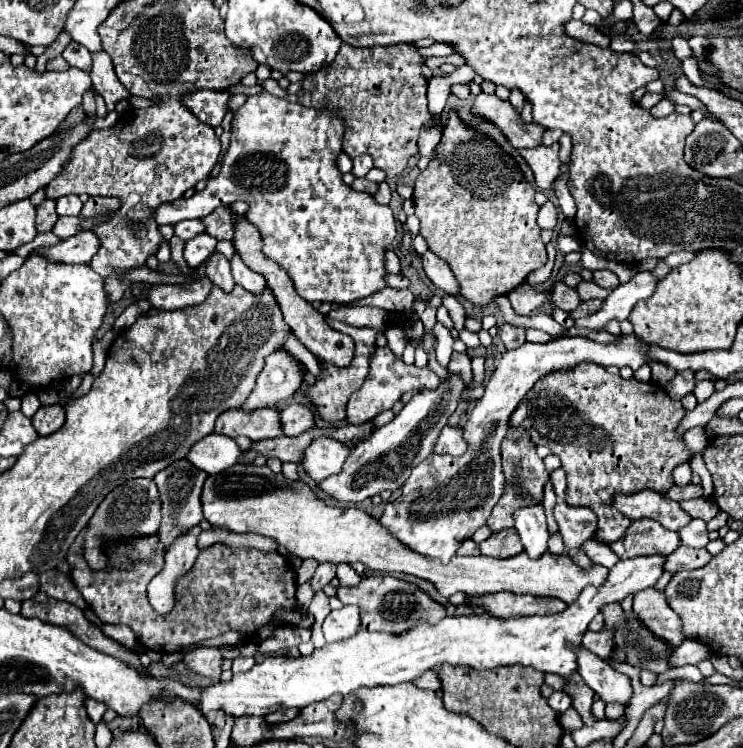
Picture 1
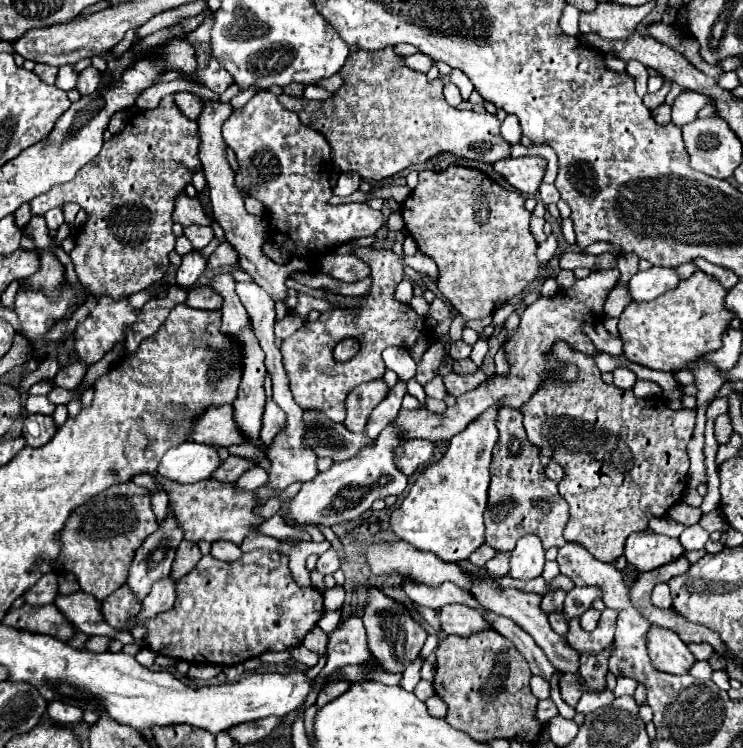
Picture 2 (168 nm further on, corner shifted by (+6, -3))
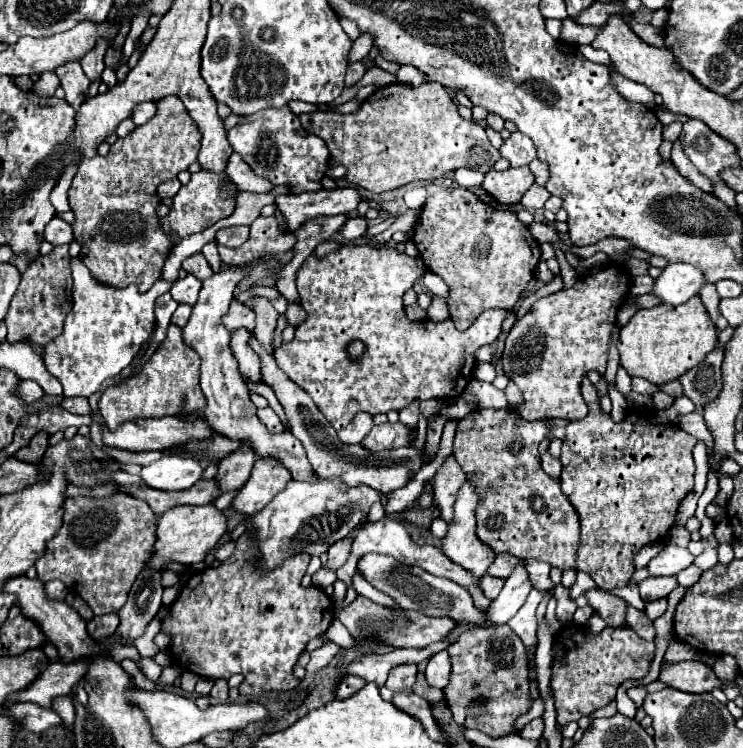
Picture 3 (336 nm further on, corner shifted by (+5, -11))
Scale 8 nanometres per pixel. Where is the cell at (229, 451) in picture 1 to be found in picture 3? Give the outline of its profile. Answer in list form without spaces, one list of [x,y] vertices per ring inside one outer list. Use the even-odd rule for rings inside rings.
[[[165,456],[141,470],[141,478],[149,488],[157,490],[185,490],[199,482],[203,466],[193,458]]]

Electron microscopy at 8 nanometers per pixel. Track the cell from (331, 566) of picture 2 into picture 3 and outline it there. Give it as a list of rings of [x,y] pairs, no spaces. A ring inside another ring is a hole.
[[[343,538],[343,540],[339,540],[339,542],[335,542],[331,548],[329,548],[329,560],[327,560],[327,566],[325,568],[329,568],[329,570],[339,570],[343,564],[345,564],[345,560],[349,558],[349,552],[351,552],[351,538]]]

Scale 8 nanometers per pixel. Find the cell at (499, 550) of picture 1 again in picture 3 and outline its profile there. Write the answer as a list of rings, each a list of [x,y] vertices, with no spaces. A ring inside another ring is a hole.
[[[485,574],[483,578],[481,578],[481,588],[483,588],[483,592],[485,592],[485,596],[489,596],[489,598],[495,598],[499,592],[501,592],[501,588],[503,588],[503,578],[493,578],[493,576],[489,576],[489,574]]]

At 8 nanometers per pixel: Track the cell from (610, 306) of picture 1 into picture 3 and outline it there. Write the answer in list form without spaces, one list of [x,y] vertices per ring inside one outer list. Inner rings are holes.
[[[669,264],[653,282],[651,294],[667,304],[683,304],[691,296],[699,294],[703,284],[705,280],[701,272],[691,264]]]

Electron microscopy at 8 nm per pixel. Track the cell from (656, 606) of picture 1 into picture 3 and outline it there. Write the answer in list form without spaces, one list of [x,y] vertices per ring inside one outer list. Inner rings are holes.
[[[683,660],[683,662],[663,662],[659,670],[659,680],[671,688],[683,692],[709,692],[711,688],[719,686],[715,674],[697,660]]]

